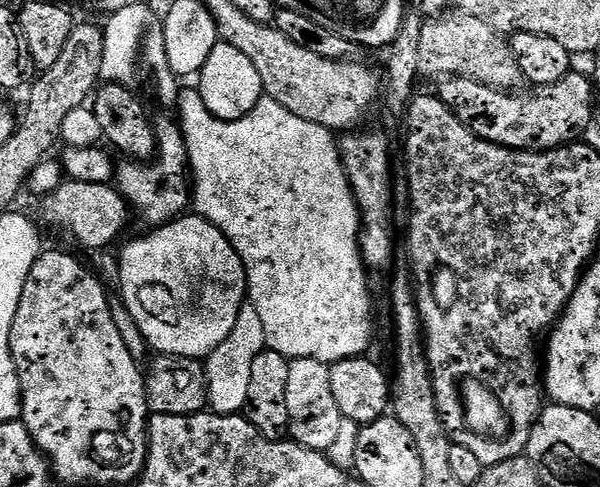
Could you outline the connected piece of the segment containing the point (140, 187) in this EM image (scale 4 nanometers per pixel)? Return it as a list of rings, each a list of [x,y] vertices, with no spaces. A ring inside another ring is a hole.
[[[174,120],[158,122],[155,125],[155,138],[159,144],[157,156],[146,163],[123,163],[117,169],[117,188],[122,193],[127,204],[131,206],[134,216],[140,217],[147,227],[168,225],[176,217],[182,217],[188,212],[193,201],[193,181],[189,176],[187,159],[187,144],[183,138],[182,128]]]

